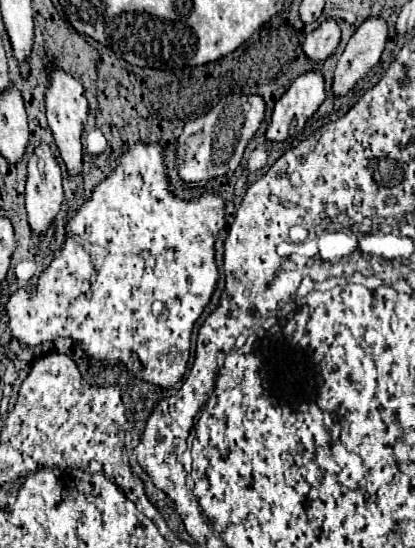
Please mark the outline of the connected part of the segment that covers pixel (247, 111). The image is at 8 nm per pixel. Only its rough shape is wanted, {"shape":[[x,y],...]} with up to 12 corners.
{"shape":[[227,94],[185,124],[177,170],[189,186],[229,176],[265,100]]}

